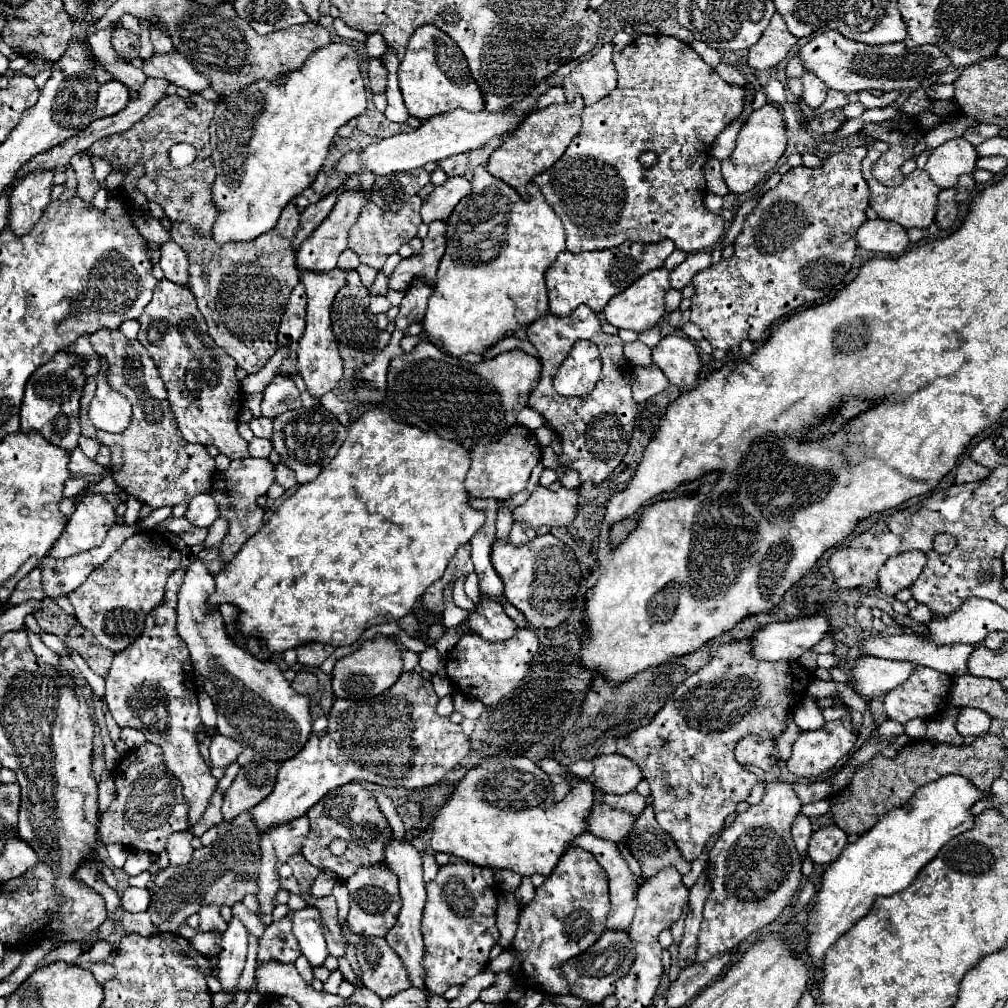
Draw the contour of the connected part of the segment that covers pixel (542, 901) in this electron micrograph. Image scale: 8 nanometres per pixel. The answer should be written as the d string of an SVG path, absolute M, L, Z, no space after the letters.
M582 848L566 850L558 866L554 868L552 876L536 890L536 898L520 910L518 932L514 936L514 950L512 946L508 948L516 956L516 962L510 968L514 982L528 990L538 990L542 994L558 994L558 996L572 994L566 976L562 976L562 964L566 964L566 960L578 956L580 952L586 952L602 936L602 932L606 930L608 912L610 912L610 896L606 872L600 868L594 856L590 856L590 852Z

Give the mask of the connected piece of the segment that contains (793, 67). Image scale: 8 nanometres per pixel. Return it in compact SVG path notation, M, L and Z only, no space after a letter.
M795 55L786 67L786 76L790 78L800 78L804 73L804 68L801 60Z

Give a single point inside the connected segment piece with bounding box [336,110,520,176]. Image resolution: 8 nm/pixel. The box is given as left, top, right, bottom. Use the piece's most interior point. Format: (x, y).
(458, 131)

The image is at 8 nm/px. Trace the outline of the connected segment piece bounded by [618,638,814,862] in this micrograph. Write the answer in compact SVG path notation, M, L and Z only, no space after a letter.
M752 638L722 644L704 668L700 668L680 684L678 698L668 700L650 724L618 740L618 752L634 760L650 784L654 800L652 806L658 824L674 838L688 862L696 860L702 854L706 840L722 830L726 816L736 810L738 802L744 802L748 798L750 788L758 782L756 774L744 770L734 760L734 744L746 734L766 736L768 740L780 738L786 730L792 706L796 706L806 696L806 688L812 678L814 676L808 674L808 670L802 668L798 660L766 662L754 658Z

